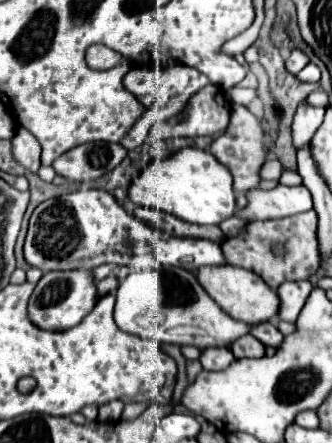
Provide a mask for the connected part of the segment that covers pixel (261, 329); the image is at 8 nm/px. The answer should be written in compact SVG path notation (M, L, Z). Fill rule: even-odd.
M266 322L266 324L258 324L258 326L252 326L250 334L256 336L264 346L274 346L274 348L278 348L278 346L282 344L282 340L284 340L282 332L280 332L274 324L270 324L270 322Z

